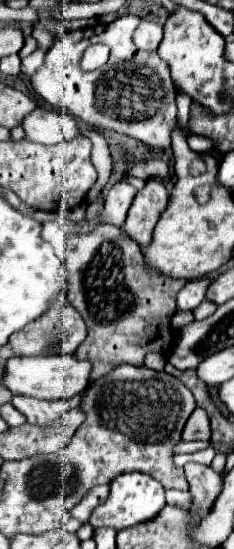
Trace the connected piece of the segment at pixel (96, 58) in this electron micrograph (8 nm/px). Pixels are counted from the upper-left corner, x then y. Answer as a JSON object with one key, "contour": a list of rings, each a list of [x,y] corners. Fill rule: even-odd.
{"contour":[[[87,51],[87,57],[83,57],[81,61],[81,67],[85,71],[93,71],[97,67],[101,67],[109,57],[109,51]]]}

